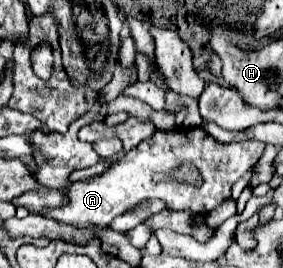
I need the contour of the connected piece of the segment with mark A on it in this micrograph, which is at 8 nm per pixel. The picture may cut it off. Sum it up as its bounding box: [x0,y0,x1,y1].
[41,128,265,228]

